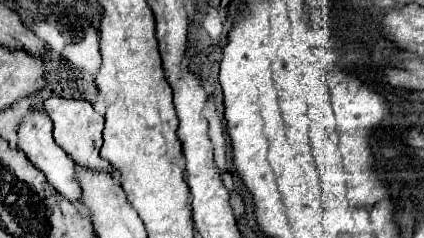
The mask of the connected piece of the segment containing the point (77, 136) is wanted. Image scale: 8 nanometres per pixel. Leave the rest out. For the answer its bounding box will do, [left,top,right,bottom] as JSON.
[44,96,114,174]

